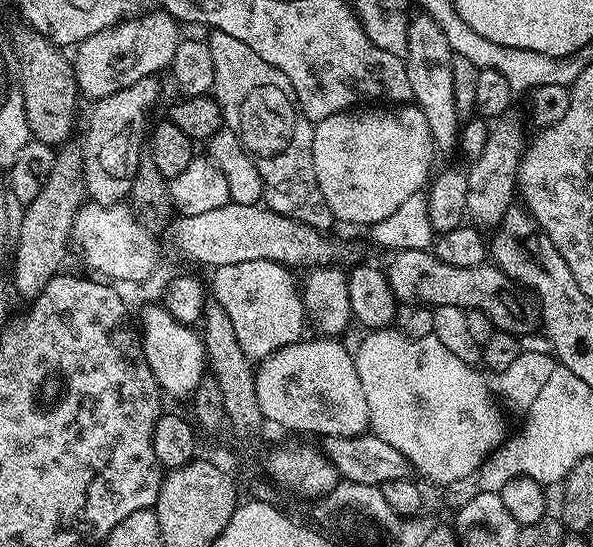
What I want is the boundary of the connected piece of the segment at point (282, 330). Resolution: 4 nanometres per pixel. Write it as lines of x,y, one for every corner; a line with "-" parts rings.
253,259
249,263
220,265
214,273
214,300
218,301
225,315
229,315
229,323
233,323
233,332
237,334
237,343
241,343
241,351
245,351
252,362
258,363
304,336
305,310
301,289
291,278
292,270
288,266

